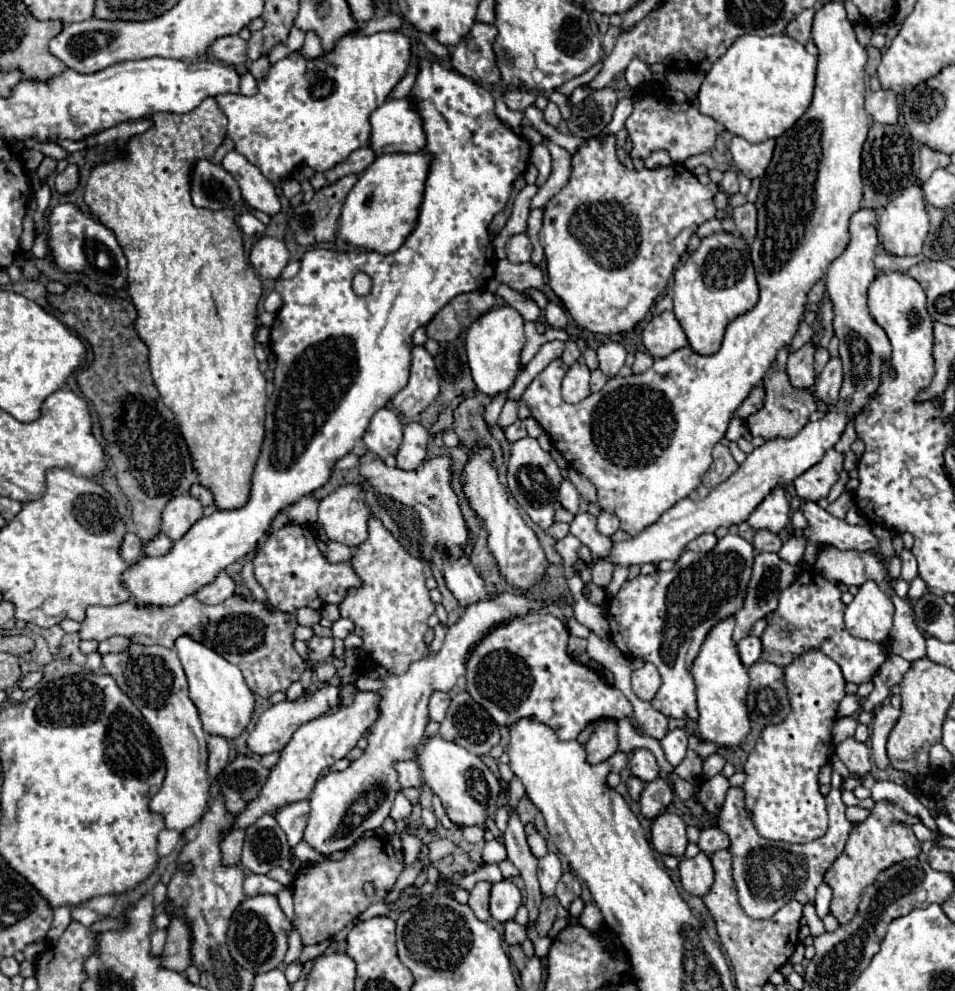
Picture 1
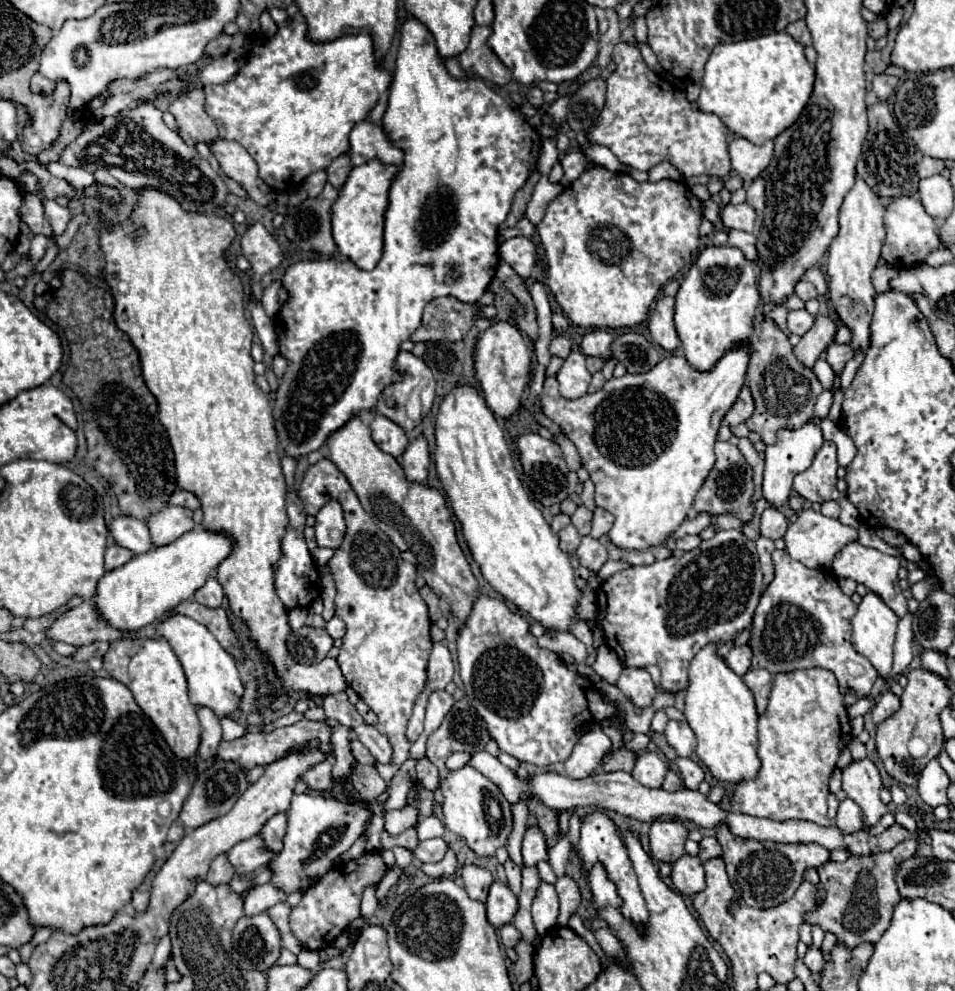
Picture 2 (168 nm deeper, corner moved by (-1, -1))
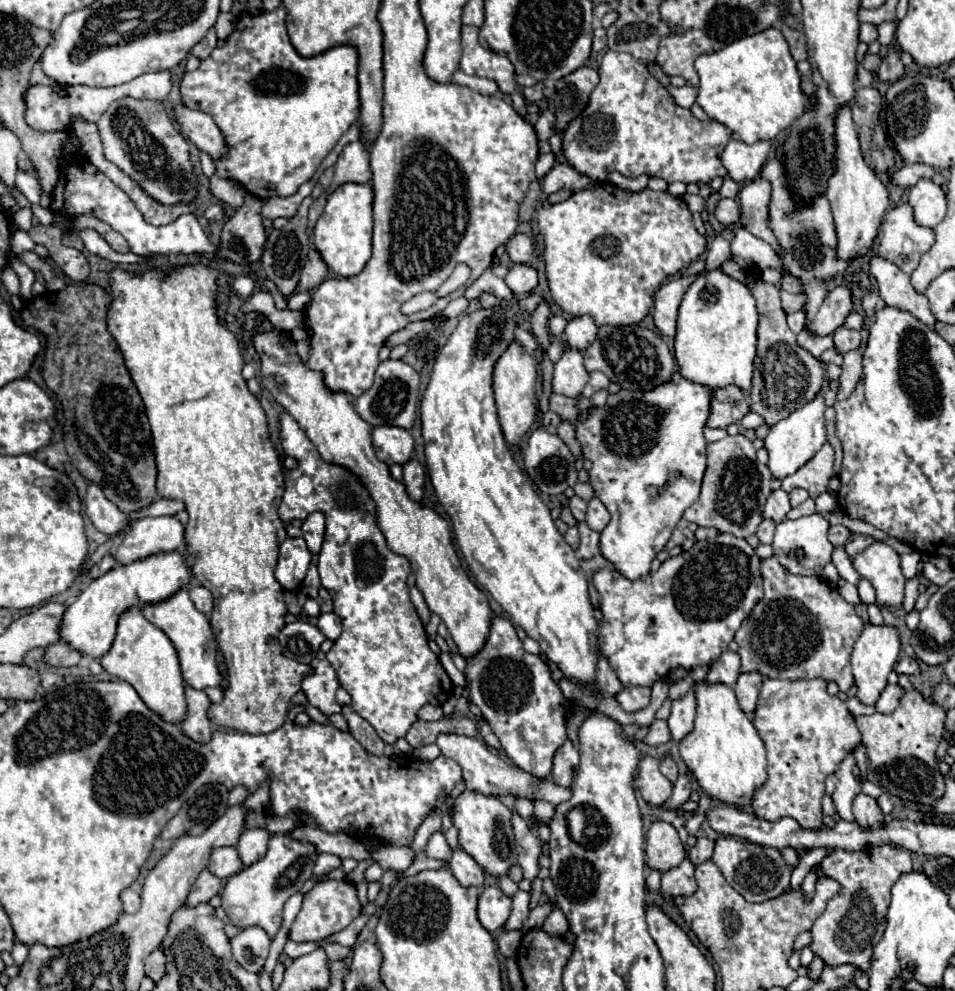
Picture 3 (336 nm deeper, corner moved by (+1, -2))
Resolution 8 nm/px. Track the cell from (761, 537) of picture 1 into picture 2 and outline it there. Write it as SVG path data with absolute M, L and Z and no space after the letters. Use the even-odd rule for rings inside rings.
M768 507L764 509L762 517L760 517L760 533L764 537L770 537L770 539L780 539L784 537L788 529L788 519L784 517L784 513L776 507Z

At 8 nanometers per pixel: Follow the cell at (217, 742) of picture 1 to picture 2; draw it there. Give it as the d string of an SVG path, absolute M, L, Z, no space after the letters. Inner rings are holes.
M198 707L198 719L200 719L200 745L198 745L198 757L204 761L212 761L216 755L216 749L222 741L222 727L214 711L210 707Z

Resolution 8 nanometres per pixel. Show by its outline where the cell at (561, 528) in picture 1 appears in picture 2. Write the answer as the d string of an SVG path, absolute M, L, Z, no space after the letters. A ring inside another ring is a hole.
M574 525L564 527L564 529L558 533L558 537L560 537L560 547L562 547L566 553L574 553L574 551L578 549L578 545L580 545L580 533L578 533L578 529L576 529Z

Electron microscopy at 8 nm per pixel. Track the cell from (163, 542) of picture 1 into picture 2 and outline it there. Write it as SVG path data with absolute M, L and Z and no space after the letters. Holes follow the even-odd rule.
M118 515L110 523L110 535L116 539L118 545L134 551L134 553L146 553L152 549L150 533L144 521L138 521L130 515Z

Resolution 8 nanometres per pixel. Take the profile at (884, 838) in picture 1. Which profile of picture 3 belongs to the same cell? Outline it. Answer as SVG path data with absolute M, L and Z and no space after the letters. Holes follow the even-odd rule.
M878 846L870 852L840 852L834 850L828 854L820 870L824 876L836 880L840 884L838 896L832 896L832 900L838 902L838 910L826 910L820 918L816 918L812 926L812 944L814 946L836 946L838 940L838 952L816 952L826 964L840 966L840 964L852 964L860 970L870 968L870 946L874 946L882 940L886 930L886 910L890 904L890 888L892 884L906 872L912 872L912 858L904 848L896 846Z

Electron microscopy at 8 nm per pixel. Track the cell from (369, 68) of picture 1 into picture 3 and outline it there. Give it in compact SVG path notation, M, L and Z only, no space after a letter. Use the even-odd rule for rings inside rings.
M284 6L258 16L240 16L226 46L214 48L214 52L202 60L198 70L186 72L180 86L184 104L192 110L210 114L230 144L228 156L216 162L216 174L240 182L250 194L262 200L272 196L292 196L312 178L340 136L360 116L356 78L358 50L350 44L342 44L318 56L300 56L290 44L286 16L288 12Z

